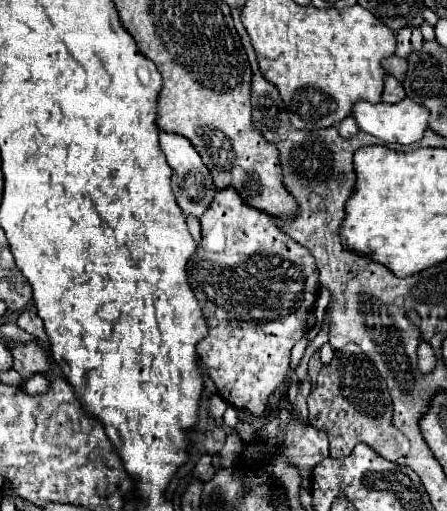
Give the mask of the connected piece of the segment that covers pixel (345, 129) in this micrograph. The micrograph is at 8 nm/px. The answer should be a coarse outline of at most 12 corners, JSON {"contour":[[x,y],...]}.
{"contour":[[345,117],[337,131],[341,137],[349,139],[359,129],[353,117]]}

